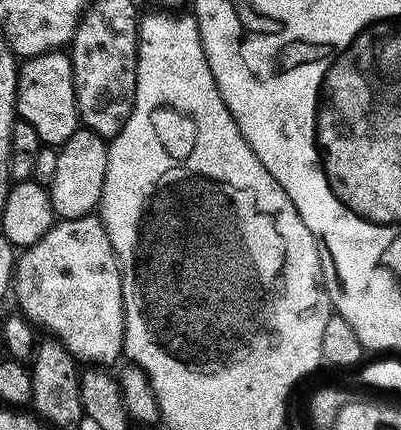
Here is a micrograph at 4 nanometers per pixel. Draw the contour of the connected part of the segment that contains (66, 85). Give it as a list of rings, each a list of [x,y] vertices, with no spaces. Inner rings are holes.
[[[67,50],[47,51],[33,59],[23,60],[16,72],[16,113],[38,132],[41,144],[59,148],[81,126],[76,108],[76,86],[72,56]]]

